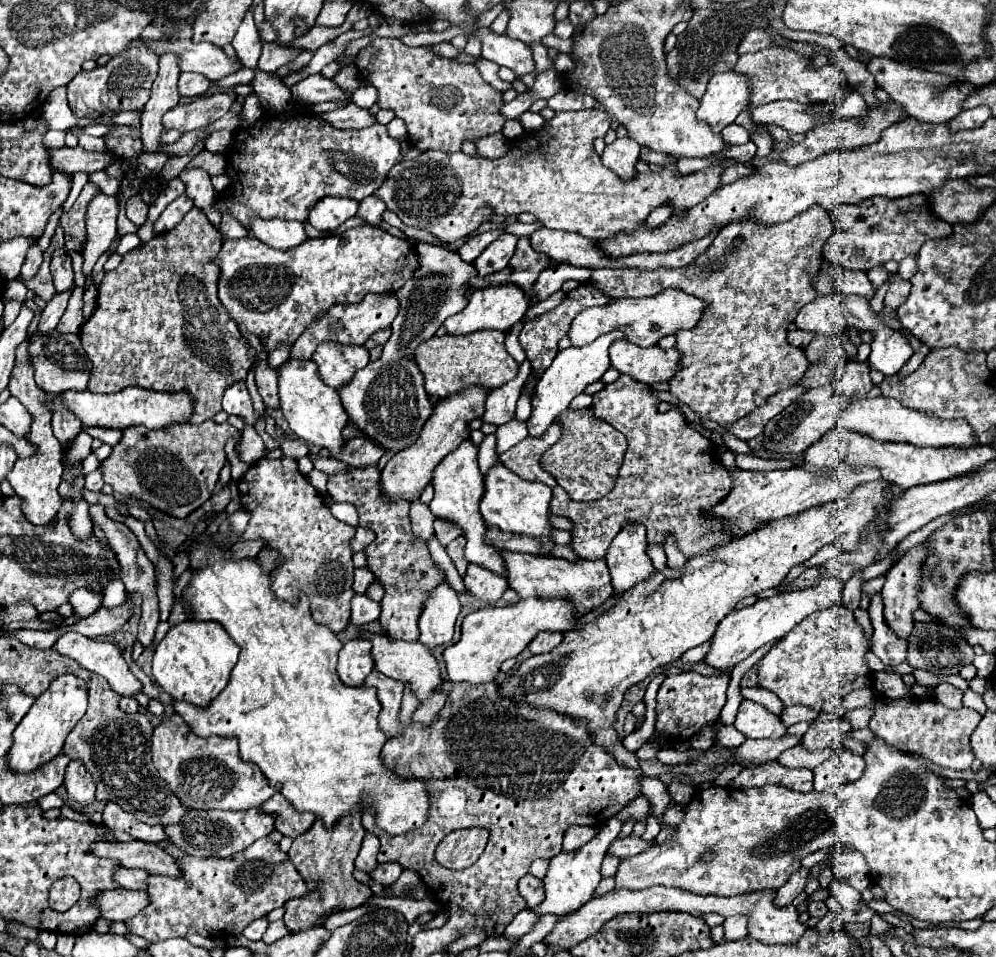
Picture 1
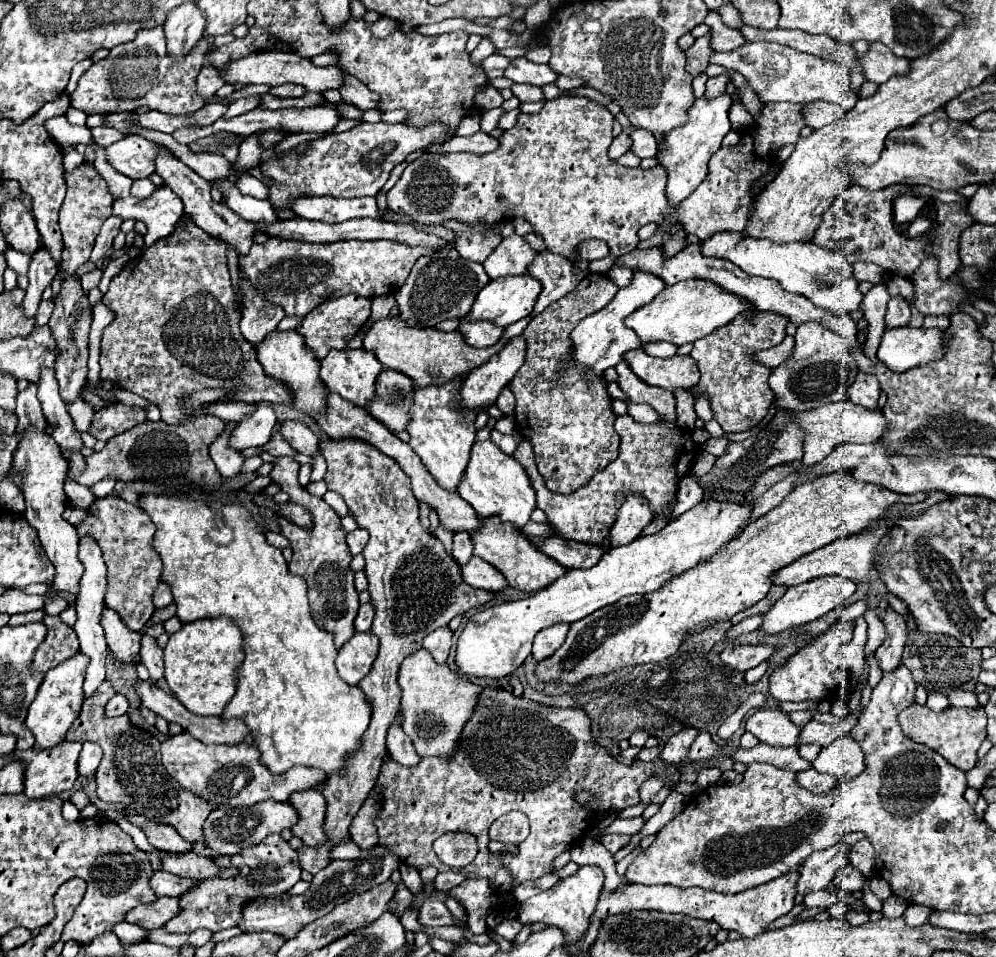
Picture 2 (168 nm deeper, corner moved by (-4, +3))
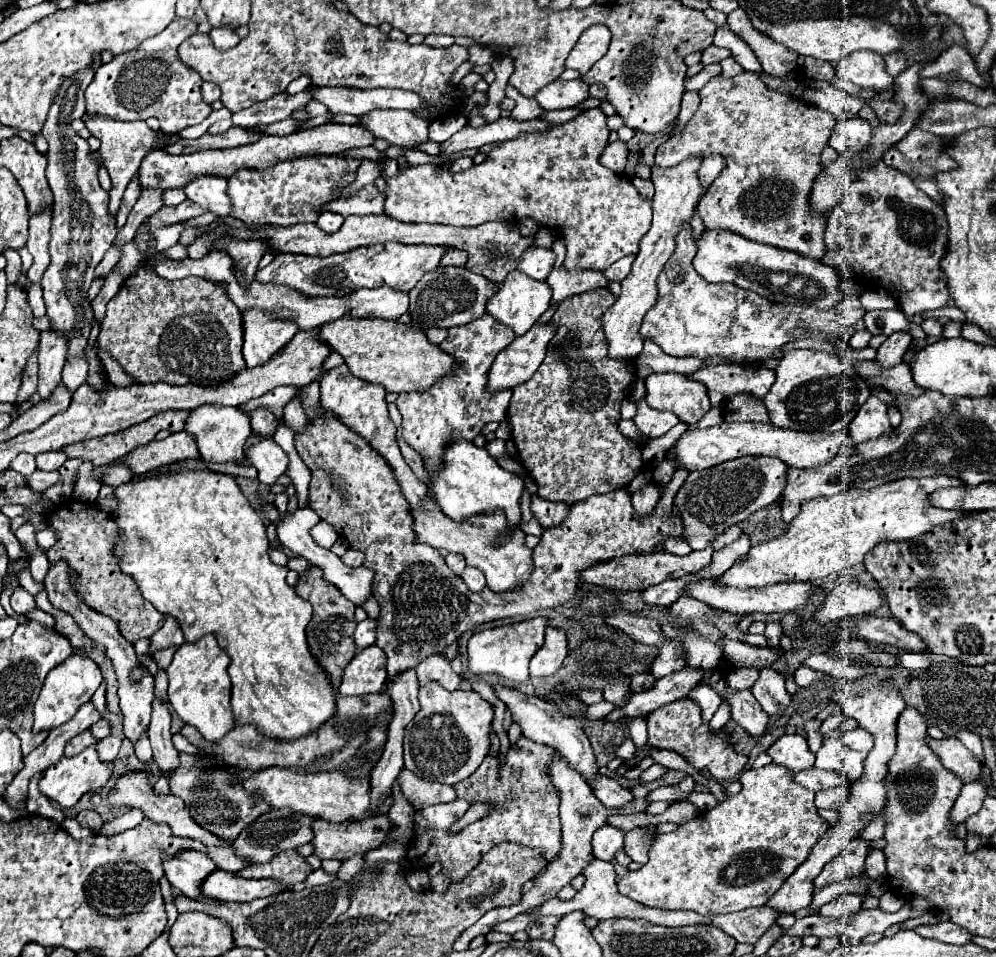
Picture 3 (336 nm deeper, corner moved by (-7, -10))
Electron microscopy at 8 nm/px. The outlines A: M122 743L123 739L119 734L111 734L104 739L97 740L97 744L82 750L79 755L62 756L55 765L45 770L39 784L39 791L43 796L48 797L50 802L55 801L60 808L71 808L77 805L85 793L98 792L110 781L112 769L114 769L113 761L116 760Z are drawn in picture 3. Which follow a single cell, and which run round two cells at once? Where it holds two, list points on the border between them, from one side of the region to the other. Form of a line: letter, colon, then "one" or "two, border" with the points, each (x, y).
A: two, border (97, 744), (96, 750), (99, 757), (102, 760), (112, 762)

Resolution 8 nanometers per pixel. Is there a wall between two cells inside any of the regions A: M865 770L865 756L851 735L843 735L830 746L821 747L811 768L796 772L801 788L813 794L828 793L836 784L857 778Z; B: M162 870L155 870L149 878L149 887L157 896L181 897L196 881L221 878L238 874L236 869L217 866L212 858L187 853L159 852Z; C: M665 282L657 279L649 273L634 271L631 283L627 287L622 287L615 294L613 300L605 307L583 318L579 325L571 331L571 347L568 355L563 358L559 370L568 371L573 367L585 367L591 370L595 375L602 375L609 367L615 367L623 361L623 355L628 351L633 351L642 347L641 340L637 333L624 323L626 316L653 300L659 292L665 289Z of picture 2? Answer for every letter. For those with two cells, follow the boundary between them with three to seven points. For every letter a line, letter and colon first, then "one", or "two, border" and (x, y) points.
A: two, border (812, 767), (829, 774), (838, 783)
B: two, border (162, 869), (179, 875), (195, 881)
C: one

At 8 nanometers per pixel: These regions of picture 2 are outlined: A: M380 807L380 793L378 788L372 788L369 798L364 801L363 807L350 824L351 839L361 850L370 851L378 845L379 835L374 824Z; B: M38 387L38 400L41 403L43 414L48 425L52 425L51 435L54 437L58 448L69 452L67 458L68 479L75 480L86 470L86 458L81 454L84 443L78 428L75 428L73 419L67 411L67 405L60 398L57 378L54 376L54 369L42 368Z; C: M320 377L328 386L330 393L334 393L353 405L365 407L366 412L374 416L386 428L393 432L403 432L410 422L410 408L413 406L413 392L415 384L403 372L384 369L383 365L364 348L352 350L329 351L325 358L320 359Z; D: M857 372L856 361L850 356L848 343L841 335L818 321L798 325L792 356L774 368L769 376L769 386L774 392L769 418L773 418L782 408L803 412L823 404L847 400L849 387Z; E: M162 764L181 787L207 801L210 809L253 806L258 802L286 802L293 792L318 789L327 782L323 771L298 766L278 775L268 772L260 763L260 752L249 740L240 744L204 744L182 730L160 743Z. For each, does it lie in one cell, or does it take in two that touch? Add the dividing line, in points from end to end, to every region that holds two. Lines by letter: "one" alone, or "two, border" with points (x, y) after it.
A: one
B: one
C: two, border (383, 368), (376, 376), (372, 398), (363, 406)
D: one
E: one

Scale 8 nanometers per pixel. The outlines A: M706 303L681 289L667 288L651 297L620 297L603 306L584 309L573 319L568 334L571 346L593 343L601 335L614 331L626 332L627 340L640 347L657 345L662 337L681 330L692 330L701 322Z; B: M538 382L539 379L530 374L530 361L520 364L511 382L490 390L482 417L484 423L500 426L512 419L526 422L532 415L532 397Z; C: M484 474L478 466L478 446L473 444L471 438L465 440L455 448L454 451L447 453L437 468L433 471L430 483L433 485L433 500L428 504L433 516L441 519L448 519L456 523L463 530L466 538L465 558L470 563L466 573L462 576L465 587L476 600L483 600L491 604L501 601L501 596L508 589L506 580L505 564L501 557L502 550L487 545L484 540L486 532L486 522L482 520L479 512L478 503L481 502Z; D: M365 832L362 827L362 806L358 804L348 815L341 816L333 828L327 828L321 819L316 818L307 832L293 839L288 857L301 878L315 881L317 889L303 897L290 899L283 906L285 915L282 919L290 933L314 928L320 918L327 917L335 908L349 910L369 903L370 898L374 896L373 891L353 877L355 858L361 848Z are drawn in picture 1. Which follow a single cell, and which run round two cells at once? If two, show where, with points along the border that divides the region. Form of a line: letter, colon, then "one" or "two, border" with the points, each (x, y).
A: one
B: two, border (530, 374), (526, 378), (516, 399), (514, 408), (515, 418)
C: two, border (470, 563), (480, 564), (499, 572), (505, 577)
D: one

